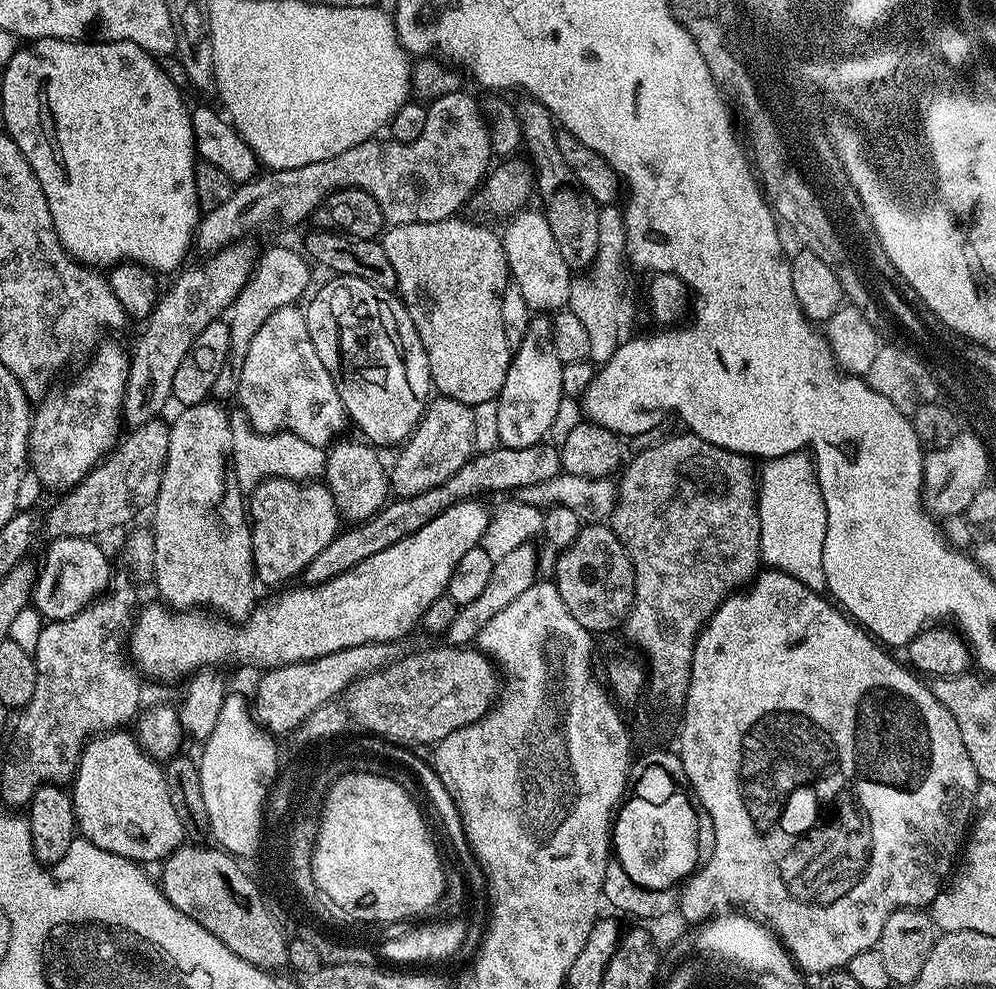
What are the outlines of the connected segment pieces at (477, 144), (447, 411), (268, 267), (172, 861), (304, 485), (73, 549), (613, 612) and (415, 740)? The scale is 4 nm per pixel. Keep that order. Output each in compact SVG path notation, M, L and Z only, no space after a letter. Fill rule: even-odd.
M464 90L447 92L435 97L427 105L426 127L414 142L403 144L391 138L373 138L358 146L350 146L333 160L310 162L310 166L298 166L290 170L268 170L257 175L246 184L237 184L232 189L230 198L222 202L214 210L204 212L194 237L195 251L211 254L243 241L247 232L260 232L263 228L272 228L275 224L300 224L311 217L316 207L326 197L340 188L357 188L366 190L378 202L384 215L385 225L413 224L414 222L442 222L453 219L460 207L467 205L474 193L481 187L493 167L494 149L492 147L492 132L481 105L476 104L472 96L467 96Z
M437 395L429 399L420 423L412 435L404 441L396 461L390 464L390 488L397 497L413 496L430 490L450 474L454 474L474 455L477 438L477 413L469 405L458 402L449 396Z
M270 248L263 255L261 253L255 261L252 275L244 284L243 290L236 295L234 302L226 311L224 316L230 330L230 346L227 348L222 366L212 378L211 395L213 397L235 397L239 393L242 365L254 335L274 310L295 305L299 301L296 299L307 290L308 283L312 280L311 270L313 269L309 261L299 251L297 252L292 248Z
M185 842L168 855L161 867L164 869L158 876L165 898L179 912L218 937L247 964L265 970L285 967L288 964L289 937L284 936L283 926L268 909L268 900L261 885L256 885L248 877L247 870L240 865L243 863L231 852L225 852L216 846L211 847L203 848L200 844Z
M273 478L271 480L261 480L260 484L257 485L256 488L251 489L250 495L247 497L246 515L250 521L250 527L252 530L252 561L256 564L256 574L257 574L259 583L261 585L263 585L263 583L264 584L280 584L281 583L280 585L283 585L285 582L288 582L288 581L283 582L283 580L288 580L291 578L291 576L299 577L301 573L303 573L303 570L306 567L306 565L310 563L310 561L312 561L312 559L314 558L314 554L318 554L318 550L322 550L322 546L326 546L327 544L329 544L329 542L331 542L336 537L336 533L341 531L341 528L342 528L342 517L341 517L340 511L336 509L336 503L334 502L334 498L330 494L330 490L328 489L328 487L326 487L323 483L320 483L320 482L301 482L299 480L281 480L279 478Z
M89 537L53 539L44 552L44 565L39 565L36 585L30 593L31 603L45 621L65 620L88 607L97 596L108 591L108 556Z
M588 522L581 527L578 538L555 557L554 583L566 610L587 632L612 632L623 625L634 606L634 566L614 530L604 522Z
M443 647L401 655L382 670L359 676L342 696L351 719L369 733L405 746L432 746L454 730L478 722L501 695L501 673L479 647Z

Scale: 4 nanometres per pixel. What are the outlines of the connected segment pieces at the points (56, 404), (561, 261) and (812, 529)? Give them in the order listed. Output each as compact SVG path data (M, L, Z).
M101 343L91 353L92 361L81 370L80 376L73 378L72 384L66 385L61 392L53 391L45 396L43 400L39 401L37 408L40 409L37 412L35 409L31 413L28 429L28 459L31 471L36 472L45 489L68 490L76 486L108 456L117 443L118 433L116 434L116 431L122 428L124 391L128 381L130 356L127 351L123 352L116 344L103 344Z
M528 211L517 212L503 225L502 239L510 280L518 286L518 290L522 290L522 298L526 298L533 313L552 314L567 305L574 272L569 268L566 258L562 258L562 250L558 250L558 242L554 242L550 222L544 217L543 211Z
M807 451L791 452L767 461L758 472L756 505L760 519L760 558L769 569L785 572L810 590L823 593L826 588L826 574L822 570L822 546L826 542L826 502L822 502L822 490L818 486L816 466Z

